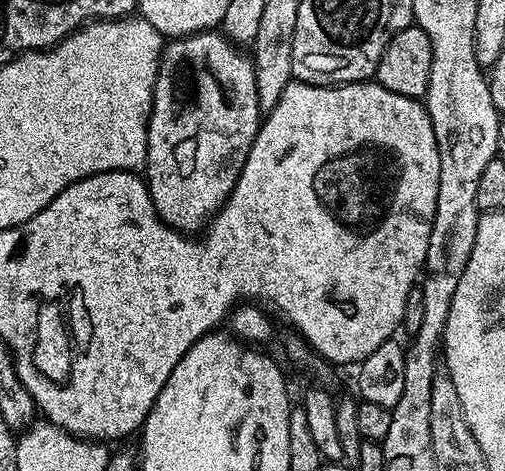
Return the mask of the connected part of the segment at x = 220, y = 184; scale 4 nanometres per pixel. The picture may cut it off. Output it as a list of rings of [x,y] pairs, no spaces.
[[[217,29],[170,38],[161,48],[143,178],[149,184],[149,196],[157,214],[182,233],[200,232],[229,200],[263,122],[263,112],[257,105],[253,60],[241,51],[244,50]]]

